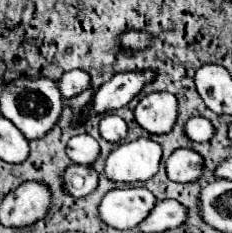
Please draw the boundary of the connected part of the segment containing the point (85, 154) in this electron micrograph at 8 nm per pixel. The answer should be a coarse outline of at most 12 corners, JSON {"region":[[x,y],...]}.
{"region":[[83,133],[71,137],[67,155],[73,163],[91,165],[99,143]]}

